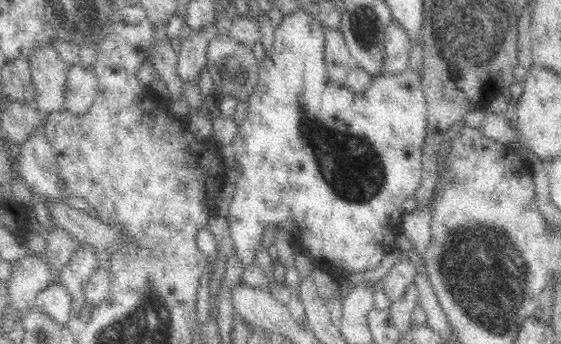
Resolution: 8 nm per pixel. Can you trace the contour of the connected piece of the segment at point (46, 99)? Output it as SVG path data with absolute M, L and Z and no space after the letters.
M56 45L36 49L28 58L35 86L34 105L43 113L65 108L65 90L69 67L59 58Z

